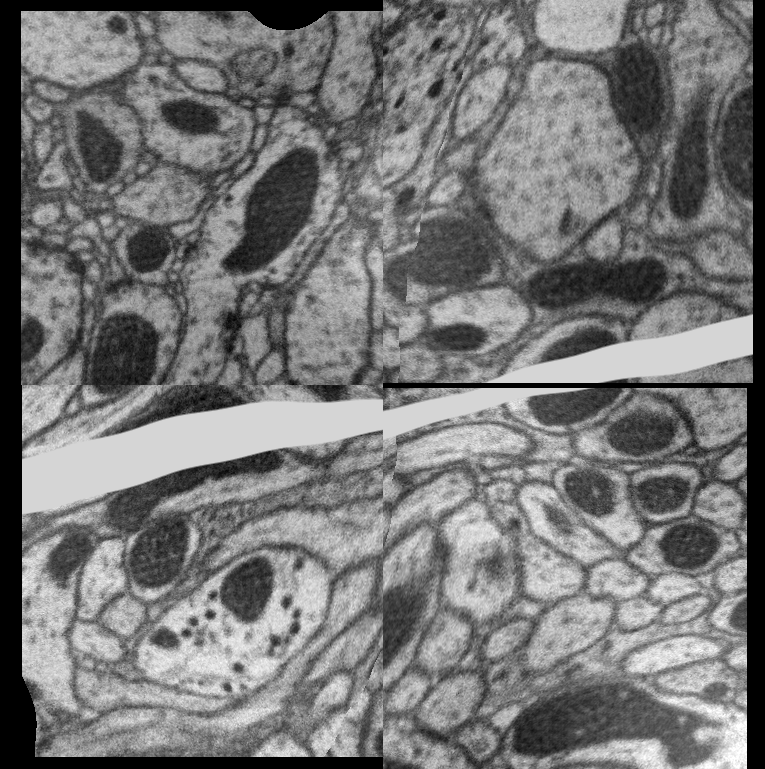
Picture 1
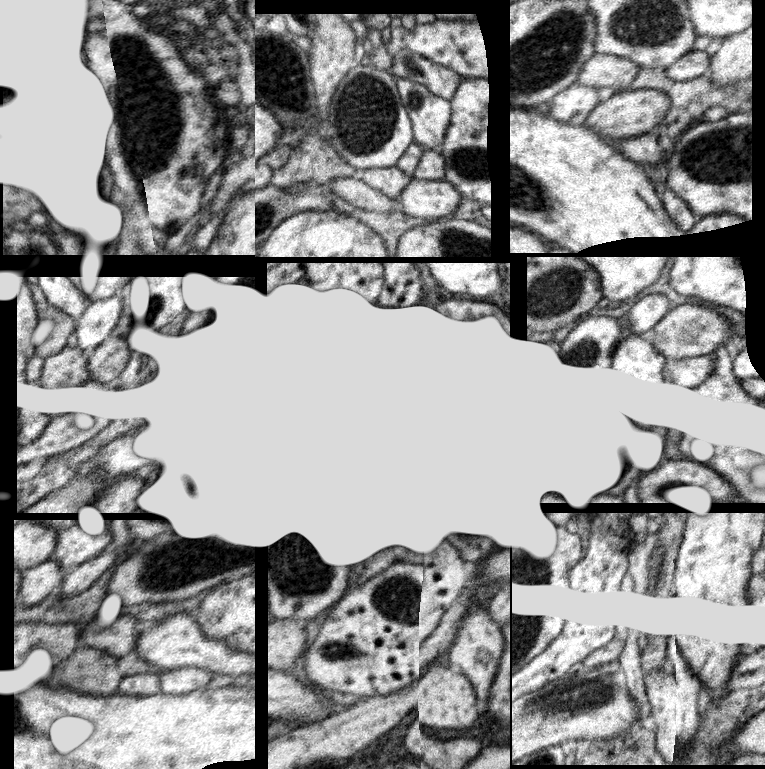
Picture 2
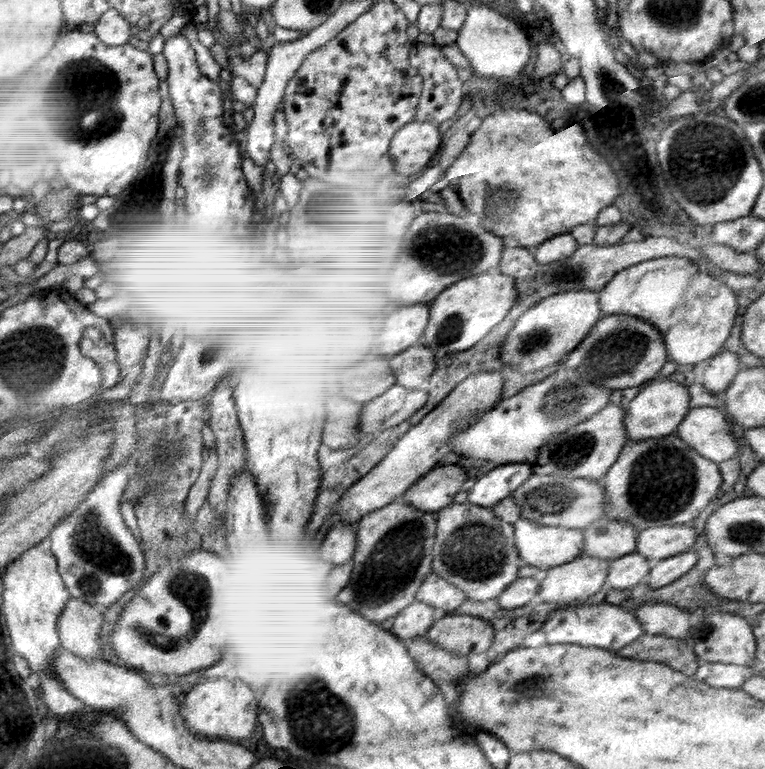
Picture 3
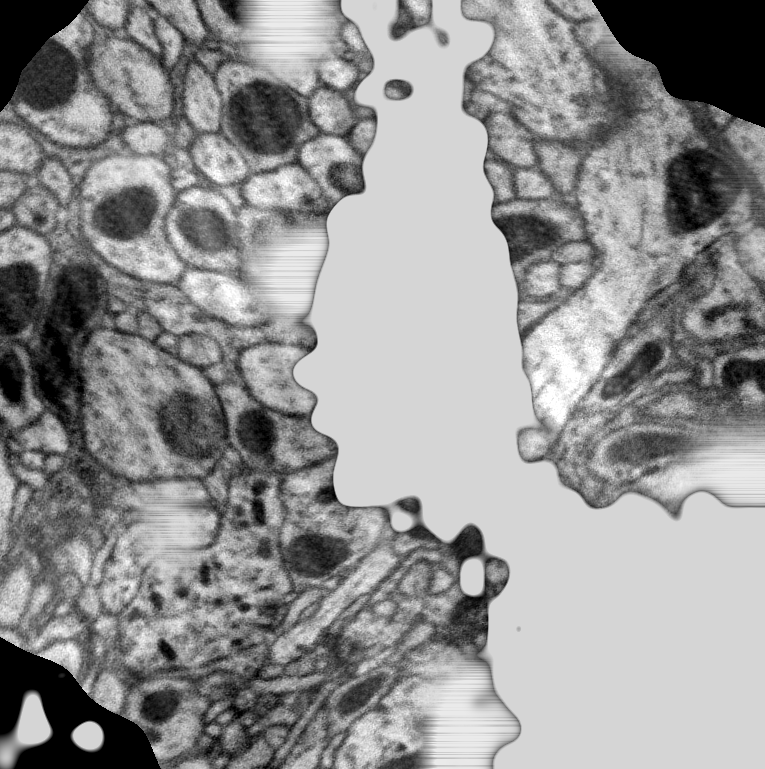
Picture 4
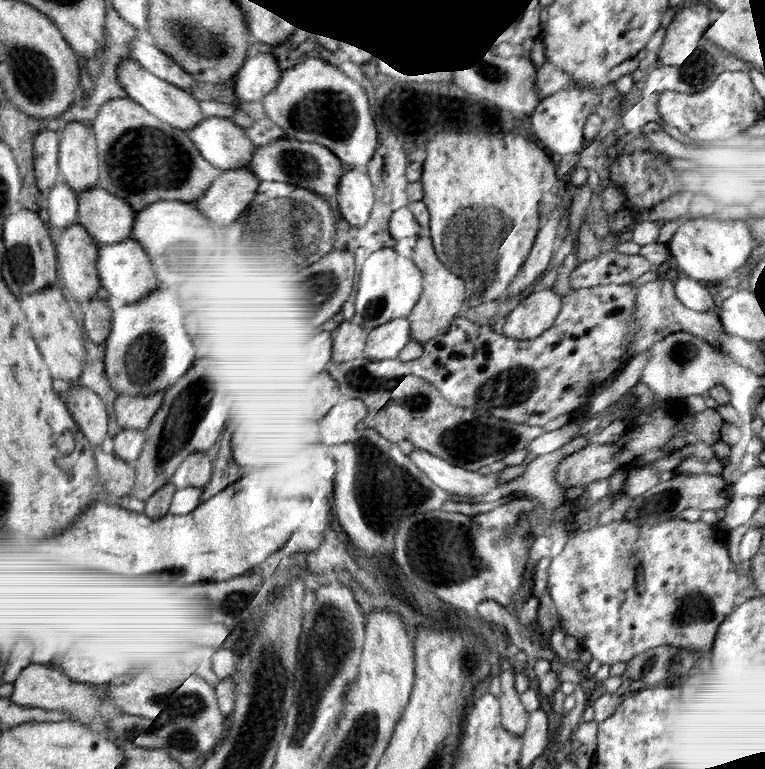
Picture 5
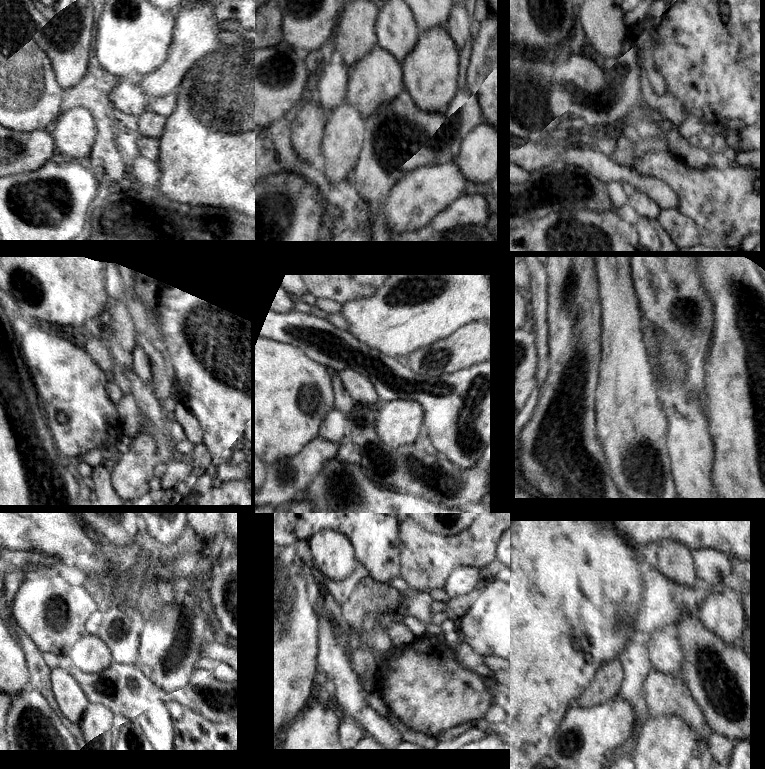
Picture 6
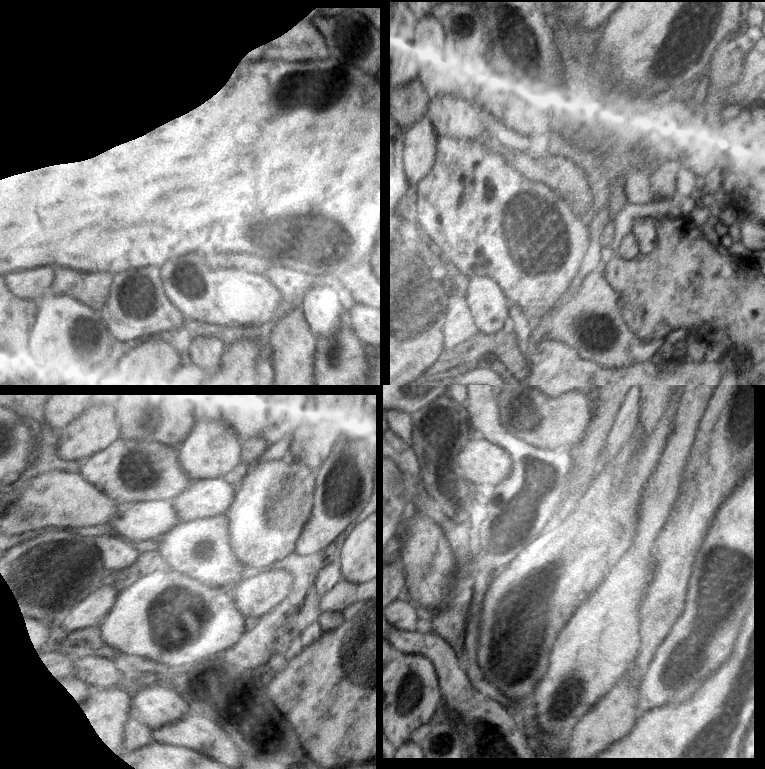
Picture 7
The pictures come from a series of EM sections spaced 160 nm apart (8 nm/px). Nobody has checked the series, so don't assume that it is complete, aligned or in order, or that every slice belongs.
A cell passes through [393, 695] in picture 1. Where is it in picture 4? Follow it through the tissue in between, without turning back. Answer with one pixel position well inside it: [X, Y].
[530, 182]

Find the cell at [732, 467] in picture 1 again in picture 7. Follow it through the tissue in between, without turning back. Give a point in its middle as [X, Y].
[89, 611]

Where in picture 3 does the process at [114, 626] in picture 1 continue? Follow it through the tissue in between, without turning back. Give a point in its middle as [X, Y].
[80, 625]

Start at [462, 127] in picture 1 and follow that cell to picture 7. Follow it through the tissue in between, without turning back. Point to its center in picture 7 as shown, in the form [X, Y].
[489, 311]

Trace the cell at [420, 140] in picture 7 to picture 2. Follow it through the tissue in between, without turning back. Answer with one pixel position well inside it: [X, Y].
[99, 322]

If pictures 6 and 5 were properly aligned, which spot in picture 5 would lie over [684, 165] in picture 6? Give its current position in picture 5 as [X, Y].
[612, 467]

